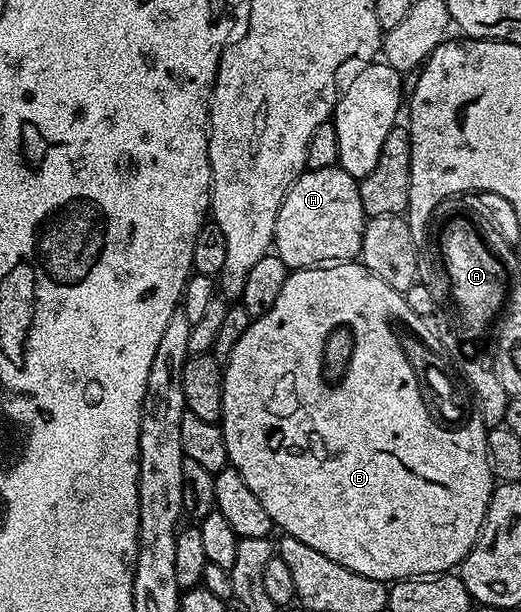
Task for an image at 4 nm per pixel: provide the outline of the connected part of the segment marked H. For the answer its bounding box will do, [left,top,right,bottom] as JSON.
[273,166,366,271]

